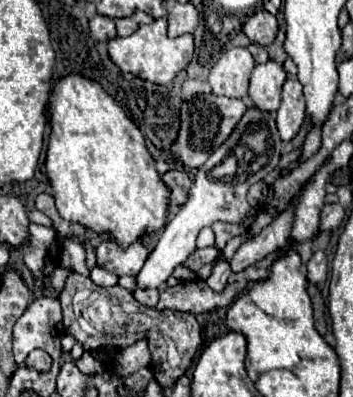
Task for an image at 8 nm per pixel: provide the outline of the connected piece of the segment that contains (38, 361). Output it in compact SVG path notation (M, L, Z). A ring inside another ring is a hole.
M35 349L28 356L26 363L28 367L34 368L41 373L47 373L51 367L51 357L43 349Z

